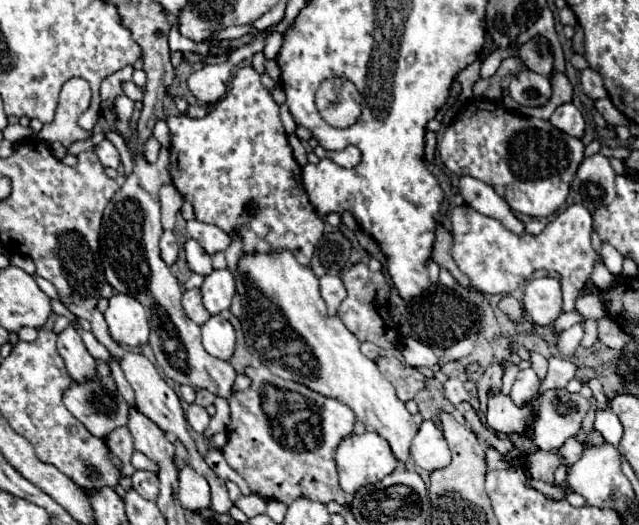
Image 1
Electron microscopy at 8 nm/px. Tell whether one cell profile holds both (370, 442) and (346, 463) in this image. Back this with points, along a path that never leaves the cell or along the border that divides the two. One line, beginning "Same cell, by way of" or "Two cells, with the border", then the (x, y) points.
Same cell, by way of (358, 453)

